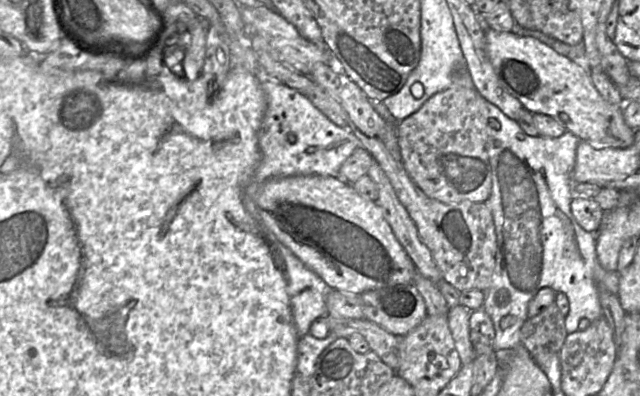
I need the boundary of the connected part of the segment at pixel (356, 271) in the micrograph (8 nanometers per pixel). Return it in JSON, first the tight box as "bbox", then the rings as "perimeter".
{"bbox":[244,176,416,295],"perimeter":[[[288,176],[251,183],[244,194],[244,207],[251,216],[286,246],[306,267],[331,289],[361,295],[370,290],[413,282],[416,267],[397,240],[380,206],[363,198],[340,177]]]}

